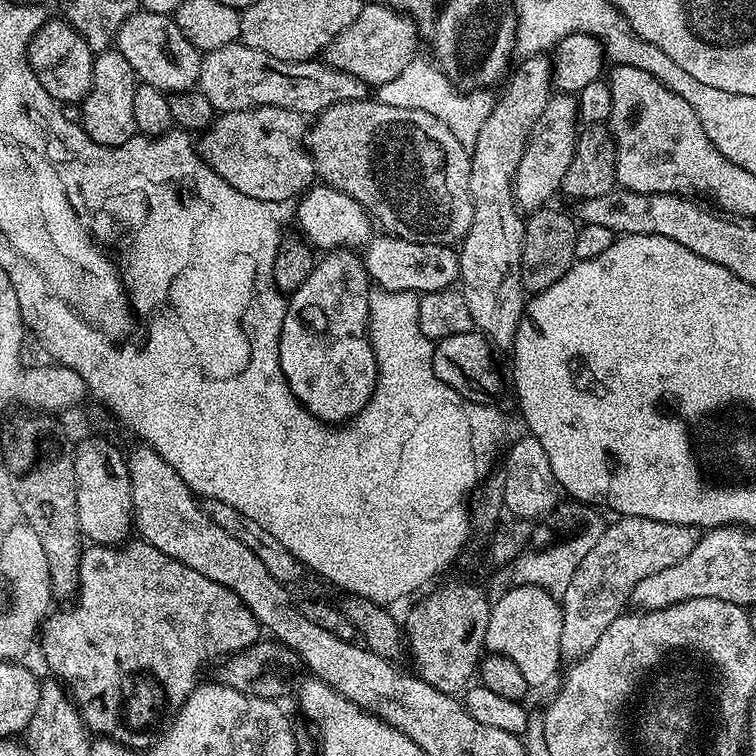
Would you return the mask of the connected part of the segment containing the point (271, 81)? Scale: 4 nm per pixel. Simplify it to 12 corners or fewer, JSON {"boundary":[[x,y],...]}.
{"boundary":[[243,42],[200,61],[217,113],[319,114],[366,86],[315,60]]}

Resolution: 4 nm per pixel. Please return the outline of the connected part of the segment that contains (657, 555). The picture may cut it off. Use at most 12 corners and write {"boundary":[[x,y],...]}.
{"boundary":[[609,523],[562,588],[559,656],[575,664],[638,582],[682,562],[688,524]]}

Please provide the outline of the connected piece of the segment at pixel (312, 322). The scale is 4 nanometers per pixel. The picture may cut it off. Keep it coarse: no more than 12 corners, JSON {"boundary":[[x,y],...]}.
{"boundary":[[352,250],[291,293],[282,372],[329,426],[376,388],[370,277]]}

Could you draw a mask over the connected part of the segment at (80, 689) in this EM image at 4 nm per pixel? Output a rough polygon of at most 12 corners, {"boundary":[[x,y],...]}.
{"boundary":[[143,542],[85,547],[38,636],[128,748],[262,628]]}

